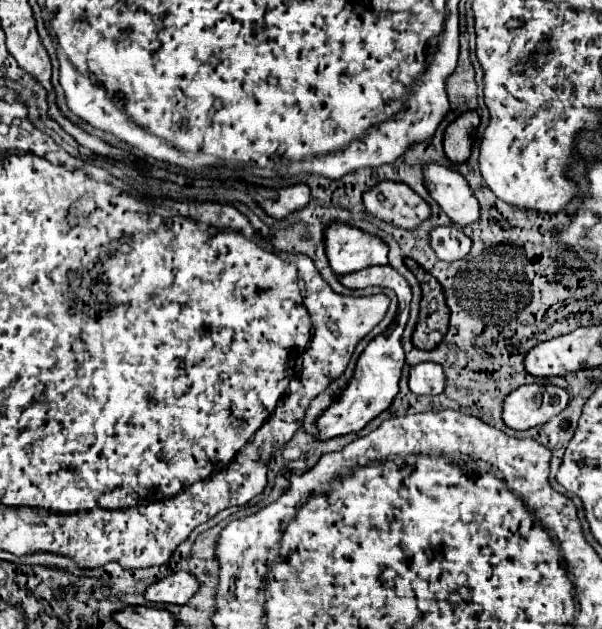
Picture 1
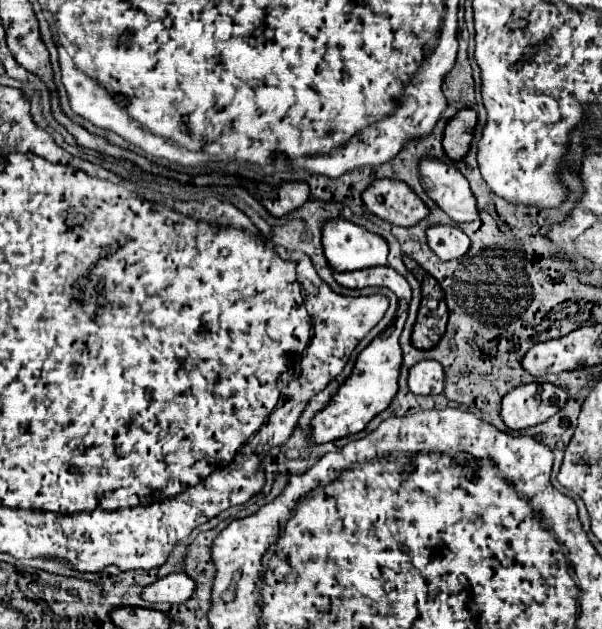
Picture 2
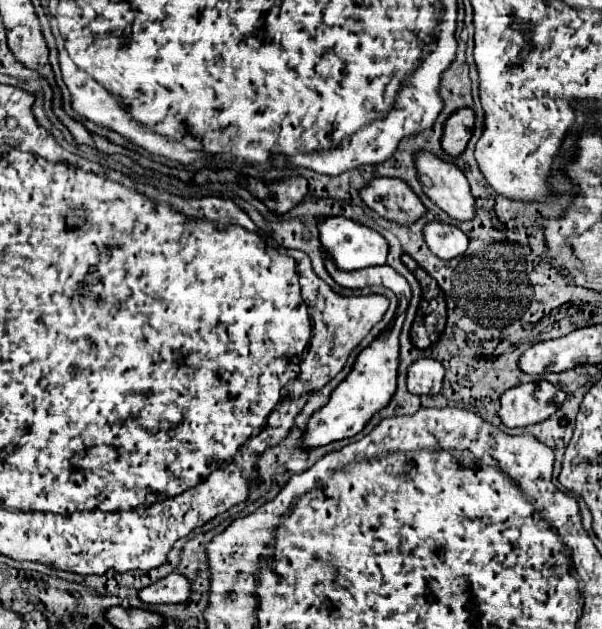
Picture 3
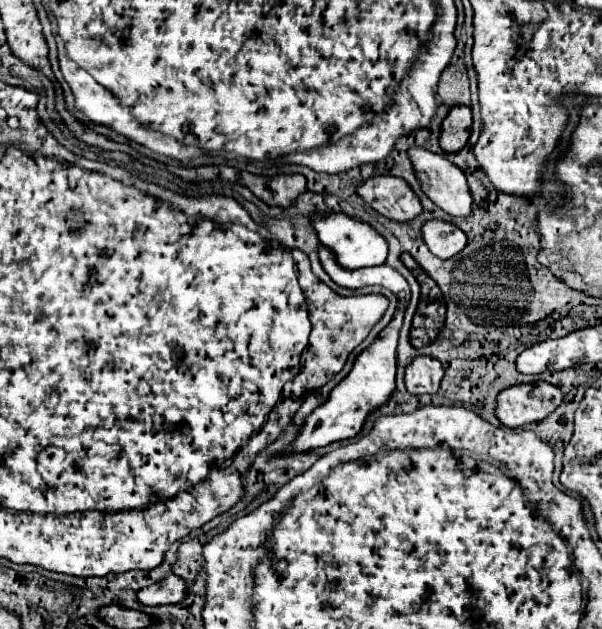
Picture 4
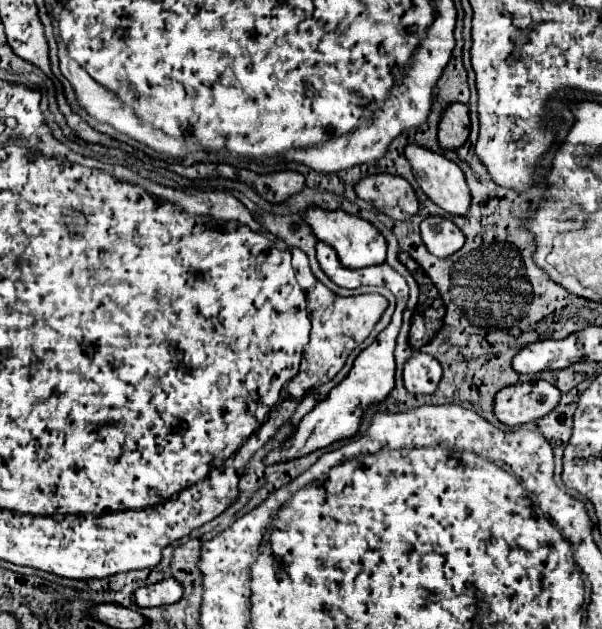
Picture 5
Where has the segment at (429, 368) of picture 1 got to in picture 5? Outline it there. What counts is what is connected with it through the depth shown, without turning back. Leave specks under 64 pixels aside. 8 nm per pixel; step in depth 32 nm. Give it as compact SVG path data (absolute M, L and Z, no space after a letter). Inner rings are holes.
M414 350L404 364L404 386L410 394L434 394L440 378L442 366L430 354Z

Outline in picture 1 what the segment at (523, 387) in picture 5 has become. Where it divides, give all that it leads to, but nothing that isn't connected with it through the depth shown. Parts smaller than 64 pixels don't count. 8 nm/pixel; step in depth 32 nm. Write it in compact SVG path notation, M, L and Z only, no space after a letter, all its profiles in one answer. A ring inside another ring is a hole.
M552 384L520 386L504 398L502 420L512 430L528 430L560 414L568 400L568 392Z

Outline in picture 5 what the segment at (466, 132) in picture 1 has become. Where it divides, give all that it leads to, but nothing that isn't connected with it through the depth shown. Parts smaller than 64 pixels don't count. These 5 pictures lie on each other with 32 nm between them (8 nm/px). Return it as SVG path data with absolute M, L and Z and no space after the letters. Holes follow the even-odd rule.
M450 104L444 108L438 124L438 142L442 148L458 148L470 134L470 114L466 104Z

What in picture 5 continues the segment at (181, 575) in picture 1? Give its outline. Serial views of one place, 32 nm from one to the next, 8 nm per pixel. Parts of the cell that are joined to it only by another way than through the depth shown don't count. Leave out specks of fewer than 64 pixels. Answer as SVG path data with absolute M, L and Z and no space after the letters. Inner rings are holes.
M164 578L152 586L134 590L134 604L140 608L166 606L178 602L180 598L182 598L182 586L174 578Z

